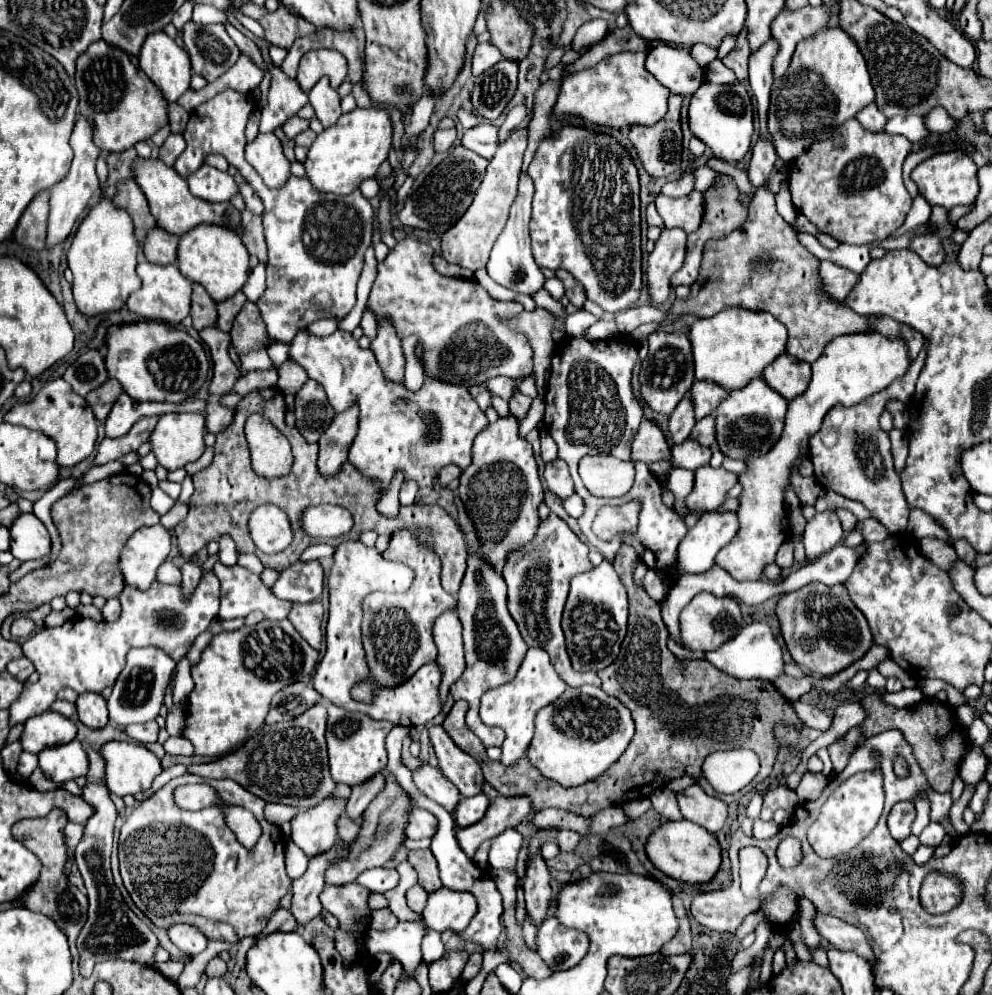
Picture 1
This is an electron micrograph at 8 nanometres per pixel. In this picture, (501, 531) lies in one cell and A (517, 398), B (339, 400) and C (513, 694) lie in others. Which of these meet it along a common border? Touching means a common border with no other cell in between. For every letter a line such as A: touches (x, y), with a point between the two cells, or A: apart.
A: touches (515, 416)
B: touches (472, 446)
C: apart

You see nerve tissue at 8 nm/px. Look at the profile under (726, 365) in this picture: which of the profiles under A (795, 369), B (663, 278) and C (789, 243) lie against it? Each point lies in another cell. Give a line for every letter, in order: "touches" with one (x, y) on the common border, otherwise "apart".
A: touches (771, 362)
B: apart
C: touches (755, 311)

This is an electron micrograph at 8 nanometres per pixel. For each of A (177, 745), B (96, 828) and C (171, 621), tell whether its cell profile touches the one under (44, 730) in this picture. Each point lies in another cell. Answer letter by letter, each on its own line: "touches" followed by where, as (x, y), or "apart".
A: apart
B: apart
C: touches (35, 715)

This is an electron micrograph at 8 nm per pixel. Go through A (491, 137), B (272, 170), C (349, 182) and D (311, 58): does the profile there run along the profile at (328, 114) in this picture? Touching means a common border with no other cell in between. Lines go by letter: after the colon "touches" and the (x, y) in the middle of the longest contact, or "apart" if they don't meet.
A: apart
B: apart
C: touches (335, 122)
D: touches (320, 79)

